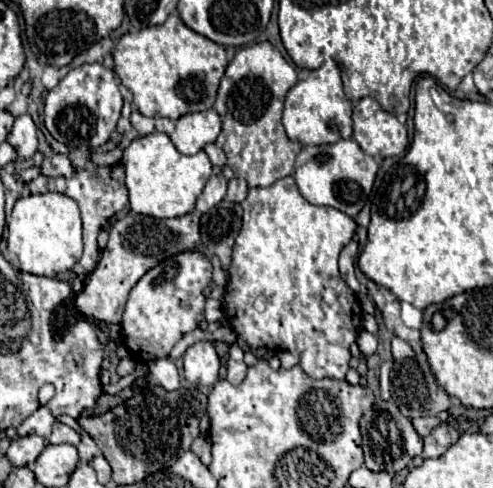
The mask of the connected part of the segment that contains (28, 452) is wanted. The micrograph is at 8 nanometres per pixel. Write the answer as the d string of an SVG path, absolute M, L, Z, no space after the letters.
M28 435L22 439L14 439L6 451L6 457L14 467L32 467L38 455L44 451L46 439L40 435Z

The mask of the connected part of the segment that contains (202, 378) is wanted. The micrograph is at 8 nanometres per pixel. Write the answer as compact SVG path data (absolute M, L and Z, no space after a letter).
M198 341L184 353L184 375L194 385L214 385L218 381L220 359L210 341Z

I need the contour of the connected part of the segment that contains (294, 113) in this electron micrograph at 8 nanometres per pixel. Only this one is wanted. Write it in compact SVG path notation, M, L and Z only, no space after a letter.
M334 59L320 69L310 71L306 81L298 81L286 95L282 125L292 141L302 145L326 145L352 137L352 103L346 99L340 79L340 69Z

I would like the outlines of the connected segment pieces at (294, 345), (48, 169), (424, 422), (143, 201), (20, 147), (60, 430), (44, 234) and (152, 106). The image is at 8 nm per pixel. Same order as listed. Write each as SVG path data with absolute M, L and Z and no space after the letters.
M284 177L270 187L256 187L248 191L242 203L242 229L234 243L232 265L228 269L228 285L224 297L224 313L250 349L266 347L270 351L290 351L300 357L300 367L314 379L334 377L344 379L350 361L350 345L360 331L362 309L356 295L340 279L338 255L354 237L356 223L334 207L320 207L306 203L300 195L294 177Z
M56 153L52 157L44 157L44 161L40 165L40 171L46 177L60 177L60 175L70 177L74 173L68 157L66 155L60 155L60 153Z
M422 416L412 419L412 423L414 423L414 429L418 431L418 435L426 437L432 431L432 427L436 427L440 421L436 416Z
M154 131L154 135L134 139L122 155L126 171L126 187L130 193L130 209L140 215L156 219L182 217L190 213L202 193L206 181L212 175L212 163L204 151L198 155L182 155L172 145L166 133Z
M20 115L14 121L12 131L8 133L8 143L20 153L20 157L28 159L36 153L38 149L38 137L36 137L36 127L30 115Z
M56 421L54 427L52 427L52 435L48 437L48 443L52 443L52 445L60 445L60 443L78 445L80 443L80 435L72 427Z
M60 193L46 195L22 195L8 221L8 255L16 271L30 275L56 277L70 271L82 255L82 221L78 205Z
M172 13L164 25L122 35L112 55L116 63L114 71L132 93L138 111L146 117L168 117L172 121L212 107L228 63L222 45L188 29L176 13Z

